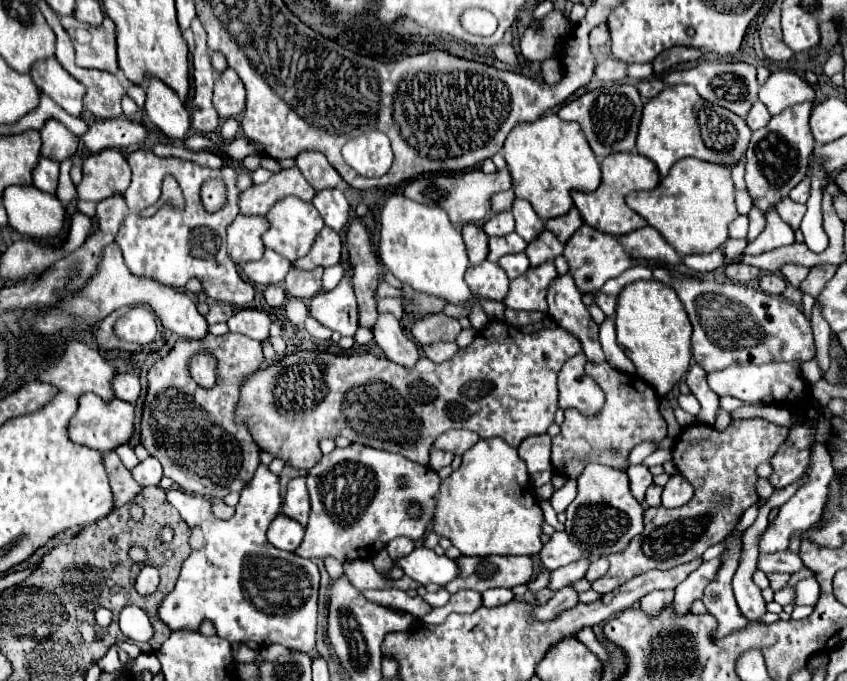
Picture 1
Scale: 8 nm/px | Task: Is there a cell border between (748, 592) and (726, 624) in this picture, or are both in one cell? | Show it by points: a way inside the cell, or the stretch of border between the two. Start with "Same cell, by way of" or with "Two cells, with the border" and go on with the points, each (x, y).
Two cells, with the border (741, 538), (741, 559), (739, 559), (739, 566), (734, 574), (731, 585), (736, 602), (740, 607), (740, 612), (742, 612), (749, 623)

